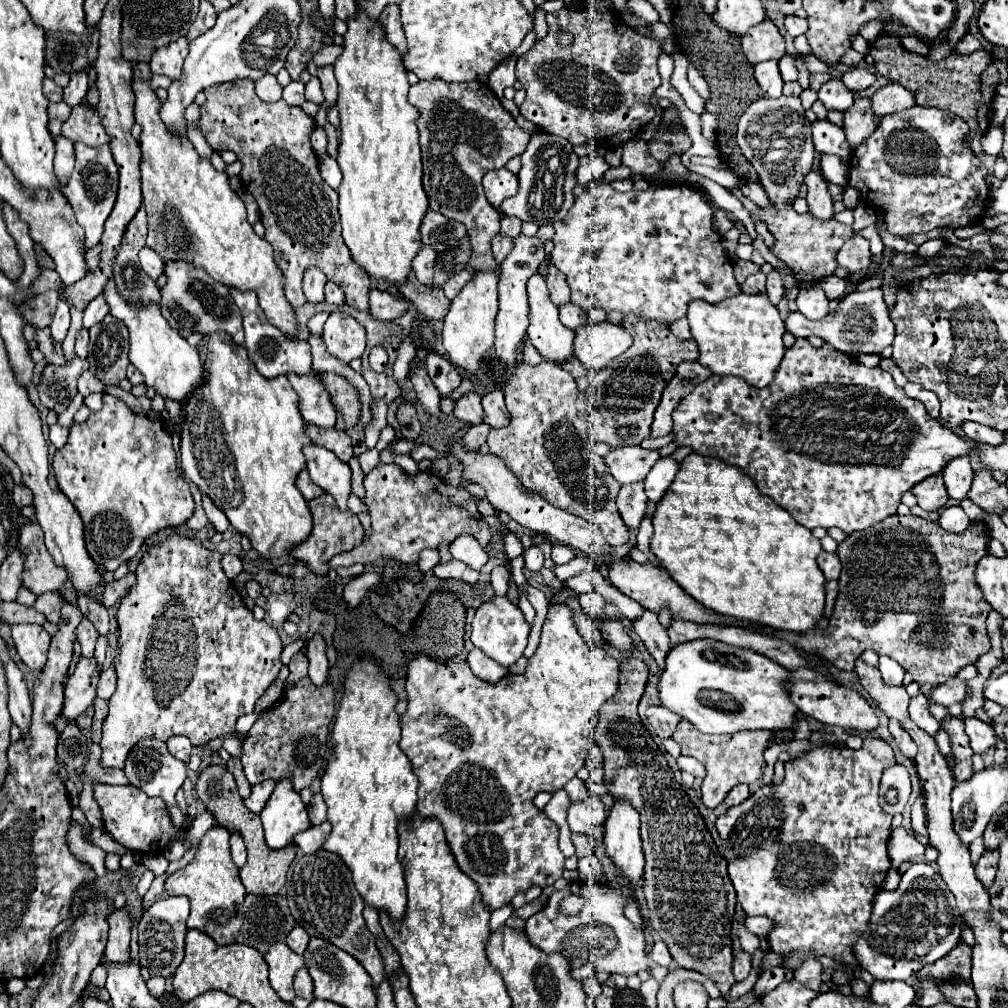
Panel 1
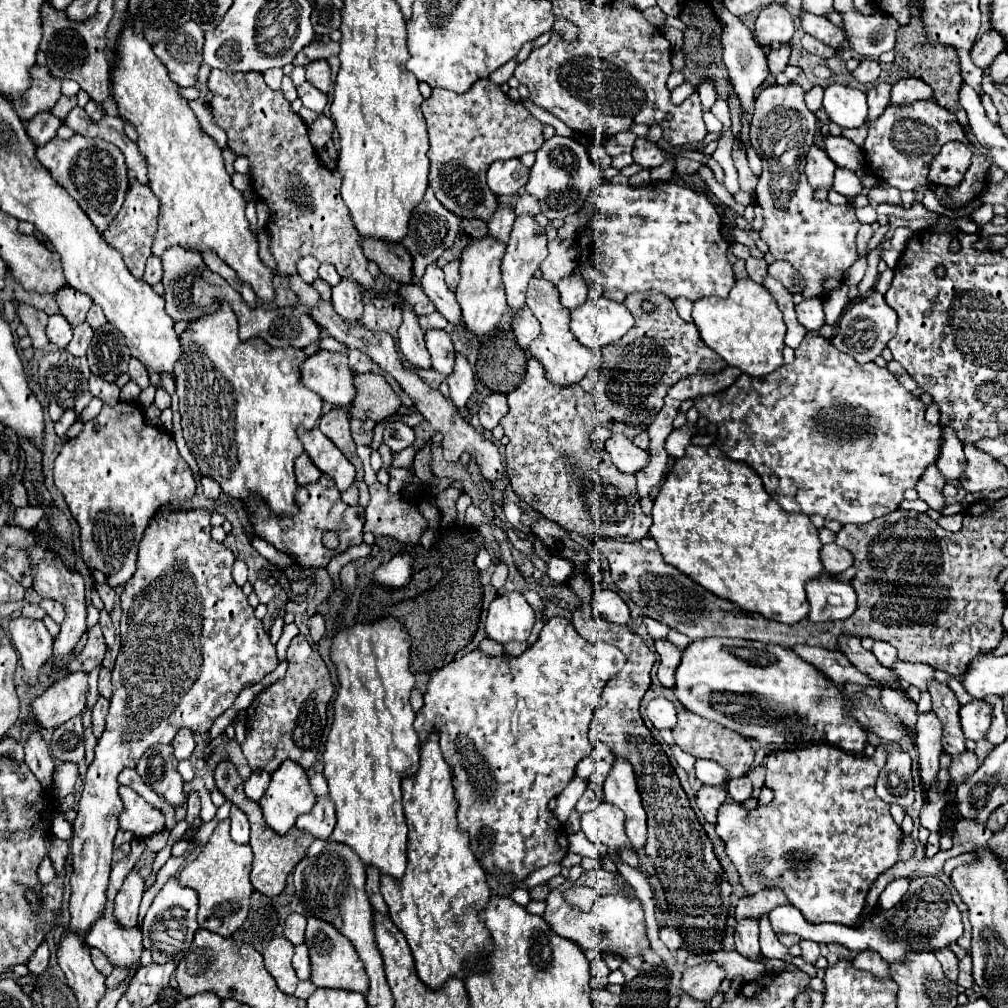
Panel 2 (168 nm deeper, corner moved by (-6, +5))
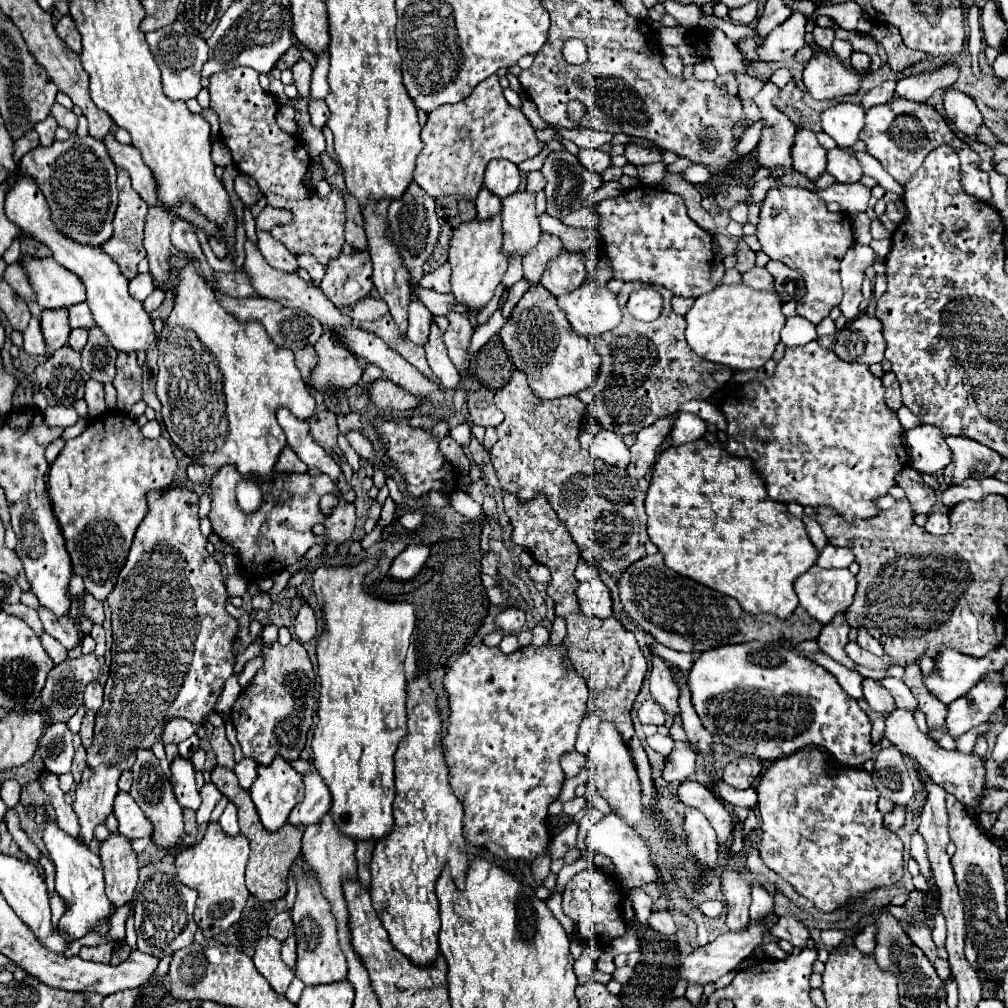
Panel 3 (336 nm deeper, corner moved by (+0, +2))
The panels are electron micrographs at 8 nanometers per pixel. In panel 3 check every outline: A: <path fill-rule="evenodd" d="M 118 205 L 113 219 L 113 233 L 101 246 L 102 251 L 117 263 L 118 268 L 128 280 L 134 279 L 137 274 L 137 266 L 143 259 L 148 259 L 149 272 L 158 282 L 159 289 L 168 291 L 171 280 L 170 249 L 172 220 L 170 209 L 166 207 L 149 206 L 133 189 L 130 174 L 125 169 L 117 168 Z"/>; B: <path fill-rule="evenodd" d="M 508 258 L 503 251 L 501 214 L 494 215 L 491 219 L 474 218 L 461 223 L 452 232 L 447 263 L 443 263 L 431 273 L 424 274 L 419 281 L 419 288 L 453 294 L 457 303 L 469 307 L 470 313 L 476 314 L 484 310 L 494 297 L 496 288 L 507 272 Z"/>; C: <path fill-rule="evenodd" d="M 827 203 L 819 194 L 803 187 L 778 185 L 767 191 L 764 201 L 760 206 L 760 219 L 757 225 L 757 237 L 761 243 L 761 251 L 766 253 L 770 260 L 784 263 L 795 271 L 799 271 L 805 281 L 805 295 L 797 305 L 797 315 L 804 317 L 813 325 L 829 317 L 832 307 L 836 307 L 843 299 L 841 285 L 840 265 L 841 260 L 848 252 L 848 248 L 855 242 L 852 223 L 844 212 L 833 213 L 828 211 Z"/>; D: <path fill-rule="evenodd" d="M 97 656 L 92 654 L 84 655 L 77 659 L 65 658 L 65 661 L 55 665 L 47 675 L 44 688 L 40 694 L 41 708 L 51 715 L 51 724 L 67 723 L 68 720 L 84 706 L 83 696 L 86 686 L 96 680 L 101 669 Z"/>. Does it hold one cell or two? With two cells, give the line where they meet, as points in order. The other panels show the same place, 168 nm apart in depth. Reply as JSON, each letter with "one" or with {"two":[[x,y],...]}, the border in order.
{"A":{"two":[[149,206],[146,211],[142,233],[145,257]]},"B":{"two":[[447,261],[450,265],[451,293]]},"C":"one","D":"one"}

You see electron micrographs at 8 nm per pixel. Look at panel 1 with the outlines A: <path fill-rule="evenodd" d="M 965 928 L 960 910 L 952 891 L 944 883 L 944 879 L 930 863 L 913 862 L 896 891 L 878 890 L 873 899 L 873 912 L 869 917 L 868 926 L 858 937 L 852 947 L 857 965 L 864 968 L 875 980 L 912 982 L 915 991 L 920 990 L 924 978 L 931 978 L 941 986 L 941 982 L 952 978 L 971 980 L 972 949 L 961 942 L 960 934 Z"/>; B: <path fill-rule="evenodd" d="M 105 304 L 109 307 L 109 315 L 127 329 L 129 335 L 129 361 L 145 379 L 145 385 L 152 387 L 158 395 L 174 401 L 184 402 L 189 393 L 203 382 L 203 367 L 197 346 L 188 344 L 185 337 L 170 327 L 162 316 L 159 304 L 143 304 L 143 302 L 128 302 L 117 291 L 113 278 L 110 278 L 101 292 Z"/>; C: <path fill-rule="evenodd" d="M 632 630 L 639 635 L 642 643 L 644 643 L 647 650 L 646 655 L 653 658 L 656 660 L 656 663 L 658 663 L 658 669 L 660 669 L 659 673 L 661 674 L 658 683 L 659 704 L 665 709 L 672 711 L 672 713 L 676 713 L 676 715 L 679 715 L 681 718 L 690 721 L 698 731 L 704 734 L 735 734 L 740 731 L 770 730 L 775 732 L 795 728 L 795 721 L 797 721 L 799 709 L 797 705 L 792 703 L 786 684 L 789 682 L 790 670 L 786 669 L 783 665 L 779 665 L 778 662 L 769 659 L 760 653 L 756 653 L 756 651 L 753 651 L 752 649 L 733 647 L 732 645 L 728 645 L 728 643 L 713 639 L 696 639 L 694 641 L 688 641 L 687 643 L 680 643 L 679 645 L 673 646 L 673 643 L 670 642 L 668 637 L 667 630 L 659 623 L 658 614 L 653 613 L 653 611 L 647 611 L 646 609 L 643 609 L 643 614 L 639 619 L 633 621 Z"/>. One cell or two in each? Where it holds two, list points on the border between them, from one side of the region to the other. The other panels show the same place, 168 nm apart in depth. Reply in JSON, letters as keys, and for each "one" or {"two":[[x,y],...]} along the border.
{"A":{"two":[[960,941],[946,955],[926,964],[914,976],[913,981]]},"B":"one","C":{"two":[[673,646],[664,659],[664,669],[661,674]]}}

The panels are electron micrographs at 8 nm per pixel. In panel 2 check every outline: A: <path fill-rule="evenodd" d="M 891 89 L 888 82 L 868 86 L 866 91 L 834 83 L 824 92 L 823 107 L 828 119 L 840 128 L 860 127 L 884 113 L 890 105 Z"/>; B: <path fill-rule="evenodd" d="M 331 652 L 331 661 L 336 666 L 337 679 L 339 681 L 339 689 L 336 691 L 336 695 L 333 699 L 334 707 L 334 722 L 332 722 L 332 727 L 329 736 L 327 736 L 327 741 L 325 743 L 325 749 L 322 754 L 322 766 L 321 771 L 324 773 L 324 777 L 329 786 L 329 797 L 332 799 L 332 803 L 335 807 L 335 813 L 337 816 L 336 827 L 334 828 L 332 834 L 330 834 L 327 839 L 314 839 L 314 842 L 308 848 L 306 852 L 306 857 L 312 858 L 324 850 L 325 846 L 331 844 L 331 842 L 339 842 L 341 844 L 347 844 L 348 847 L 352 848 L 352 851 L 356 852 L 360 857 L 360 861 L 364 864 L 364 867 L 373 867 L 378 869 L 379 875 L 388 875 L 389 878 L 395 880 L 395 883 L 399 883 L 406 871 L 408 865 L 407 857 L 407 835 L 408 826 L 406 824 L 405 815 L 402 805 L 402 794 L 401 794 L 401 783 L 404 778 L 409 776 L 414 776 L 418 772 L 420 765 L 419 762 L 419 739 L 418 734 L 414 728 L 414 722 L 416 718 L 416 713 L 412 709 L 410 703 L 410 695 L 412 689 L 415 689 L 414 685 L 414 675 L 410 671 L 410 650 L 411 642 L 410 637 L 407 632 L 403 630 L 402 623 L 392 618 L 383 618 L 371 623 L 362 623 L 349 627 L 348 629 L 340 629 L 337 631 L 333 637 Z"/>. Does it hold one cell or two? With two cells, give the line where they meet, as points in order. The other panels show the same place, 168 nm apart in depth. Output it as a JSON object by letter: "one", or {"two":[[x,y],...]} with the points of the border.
{"A":{"two":[[866,91],[867,106],[867,121]]},"B":"one"}

